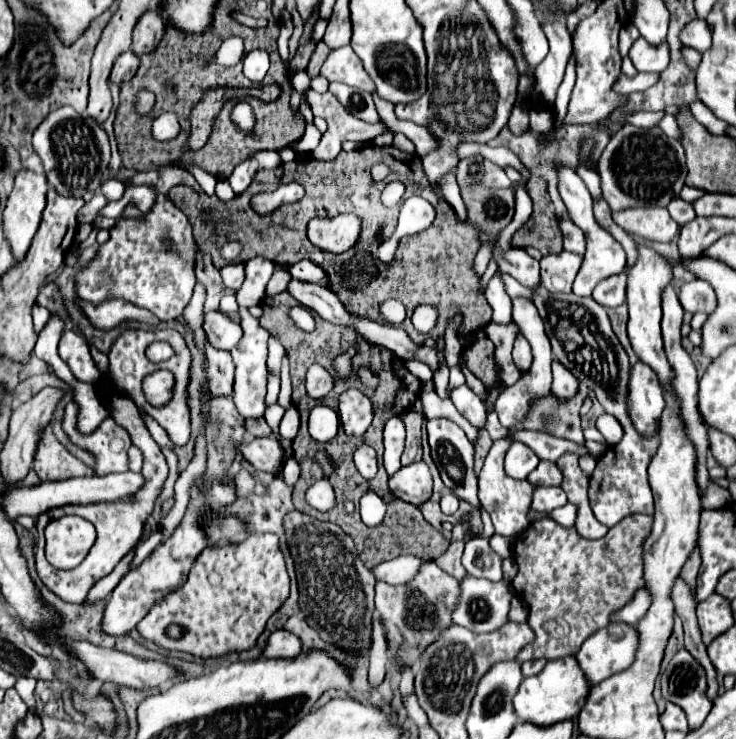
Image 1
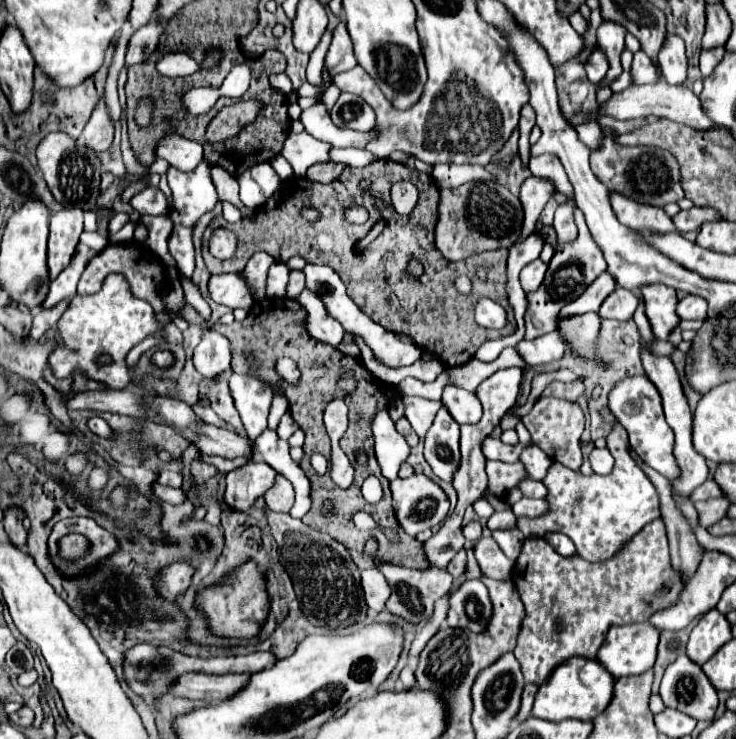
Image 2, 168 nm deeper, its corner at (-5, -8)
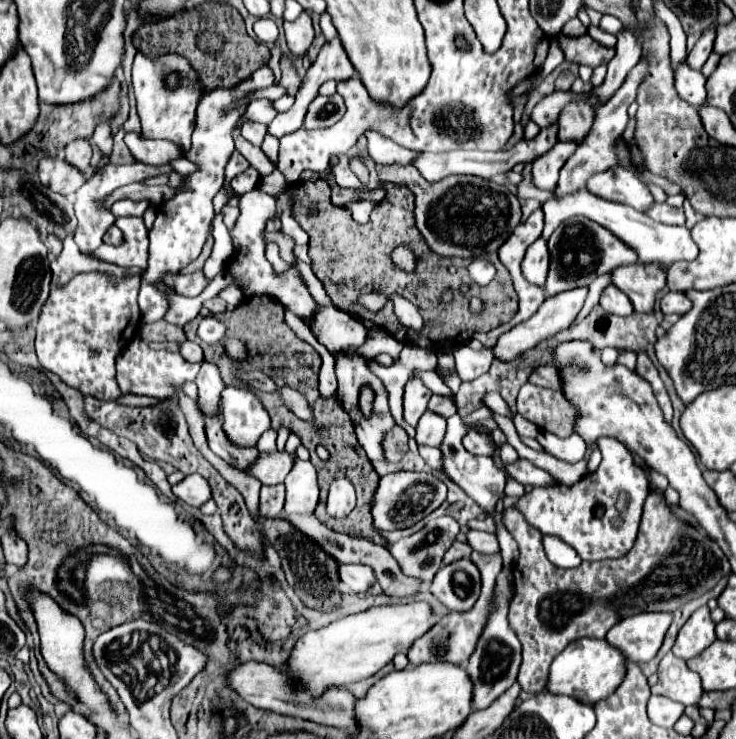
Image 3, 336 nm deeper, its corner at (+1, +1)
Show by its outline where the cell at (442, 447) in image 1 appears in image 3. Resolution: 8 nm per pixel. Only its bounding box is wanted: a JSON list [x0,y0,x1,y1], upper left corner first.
[416,411,446,447]

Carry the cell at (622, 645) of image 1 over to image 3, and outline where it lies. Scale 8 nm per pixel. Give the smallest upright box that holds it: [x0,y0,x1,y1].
[606,613,670,661]

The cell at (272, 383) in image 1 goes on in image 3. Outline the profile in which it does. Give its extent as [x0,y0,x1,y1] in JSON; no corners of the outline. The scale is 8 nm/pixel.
[284,457,318,515]

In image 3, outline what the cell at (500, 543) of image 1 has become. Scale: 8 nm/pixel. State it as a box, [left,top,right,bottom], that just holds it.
[468,531,500,555]

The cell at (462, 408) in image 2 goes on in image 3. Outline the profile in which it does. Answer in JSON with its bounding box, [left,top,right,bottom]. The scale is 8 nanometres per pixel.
[428,395,458,417]

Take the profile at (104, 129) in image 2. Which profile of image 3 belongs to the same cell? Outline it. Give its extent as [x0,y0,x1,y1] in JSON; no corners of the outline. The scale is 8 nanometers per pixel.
[64,137,92,171]

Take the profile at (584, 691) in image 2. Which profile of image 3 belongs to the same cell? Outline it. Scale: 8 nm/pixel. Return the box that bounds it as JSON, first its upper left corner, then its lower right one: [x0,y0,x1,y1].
[546,639,626,705]

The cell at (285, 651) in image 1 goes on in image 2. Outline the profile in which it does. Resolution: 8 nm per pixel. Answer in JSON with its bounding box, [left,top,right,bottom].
[124,644,274,712]

